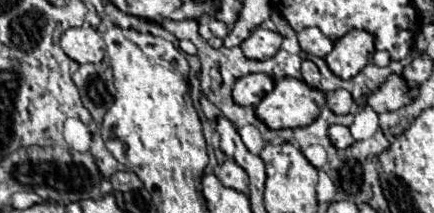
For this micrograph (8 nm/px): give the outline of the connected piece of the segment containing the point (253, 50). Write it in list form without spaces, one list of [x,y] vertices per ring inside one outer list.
[[[258,27],[240,47],[248,59],[264,61],[274,57],[280,51],[280,45],[282,45],[282,35],[278,31]]]

